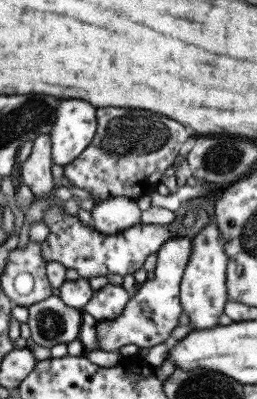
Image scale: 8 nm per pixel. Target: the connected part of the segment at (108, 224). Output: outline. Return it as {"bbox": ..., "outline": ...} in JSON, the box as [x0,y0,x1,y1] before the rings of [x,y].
{"bbox":[89,197,141,235],"outline":[[[109,197],[93,205],[89,212],[90,226],[97,233],[115,235],[141,222],[141,211],[135,200],[125,197]]]}

